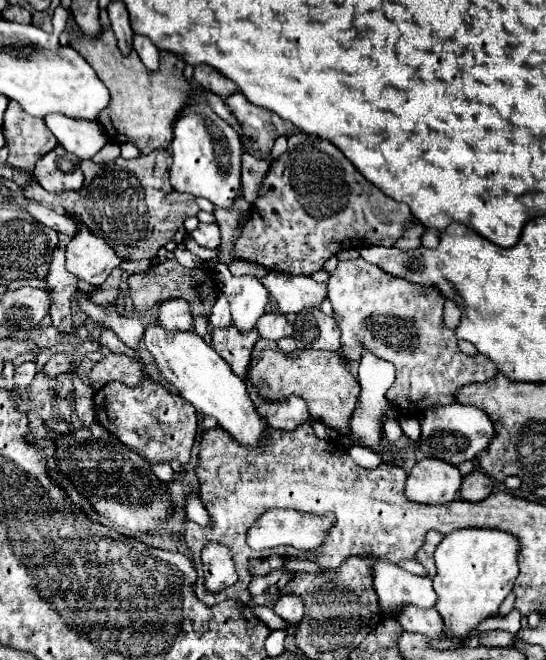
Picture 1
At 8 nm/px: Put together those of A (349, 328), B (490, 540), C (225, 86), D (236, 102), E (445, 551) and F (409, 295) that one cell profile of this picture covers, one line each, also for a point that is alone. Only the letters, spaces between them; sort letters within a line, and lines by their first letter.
A F
B E
C
D

